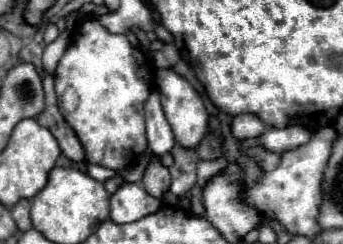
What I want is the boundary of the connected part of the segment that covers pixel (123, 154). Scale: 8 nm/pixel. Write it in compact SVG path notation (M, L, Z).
M83 18L75 28L75 40L61 56L55 70L55 92L57 98L63 100L67 90L71 90L77 98L73 110L63 110L65 120L77 132L81 144L85 146L87 162L101 164L113 170L121 170L136 164L139 157L144 155L147 148L145 140L145 118L143 118L143 104L153 88L153 72L149 68L149 76L141 78L137 74L137 50L129 44L127 36L111 34L107 28L97 24L97 18Z

